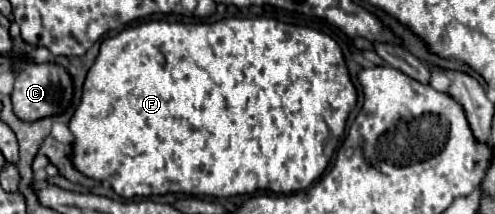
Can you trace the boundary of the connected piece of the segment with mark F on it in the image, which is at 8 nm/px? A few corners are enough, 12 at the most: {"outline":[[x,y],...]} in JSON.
{"outline":[[273,18],[101,43],[71,163],[119,197],[295,193],[357,103]]}

